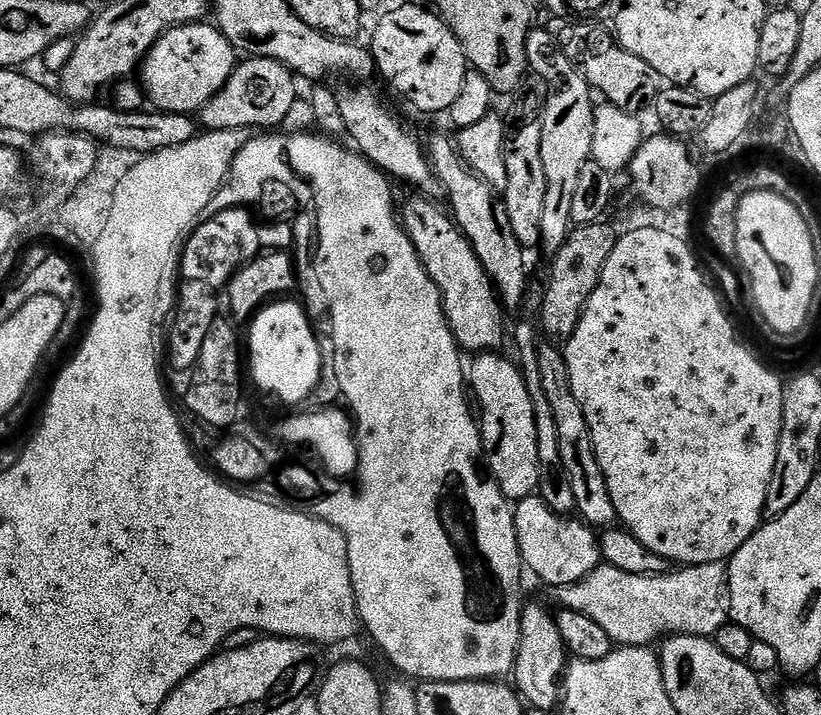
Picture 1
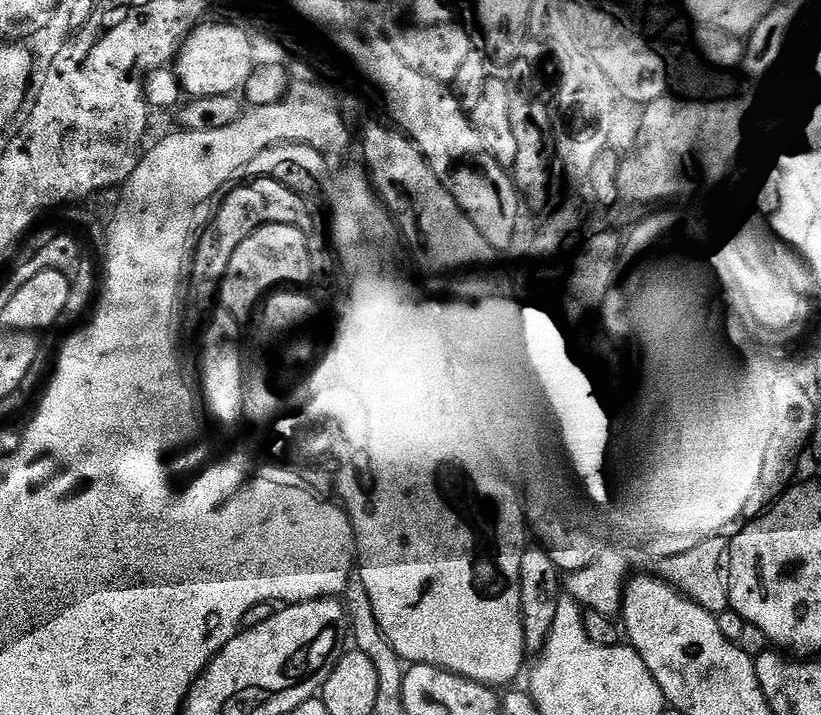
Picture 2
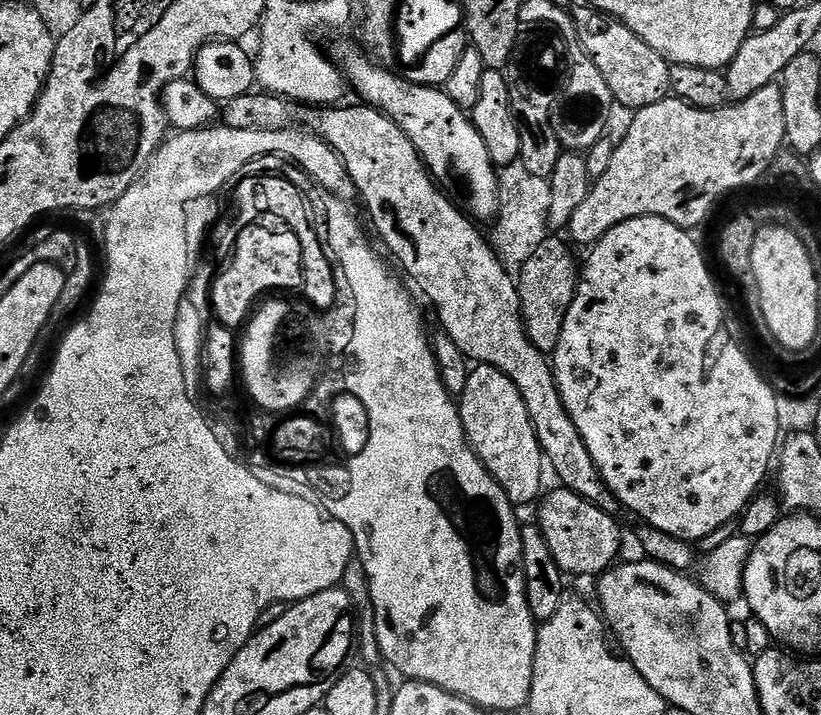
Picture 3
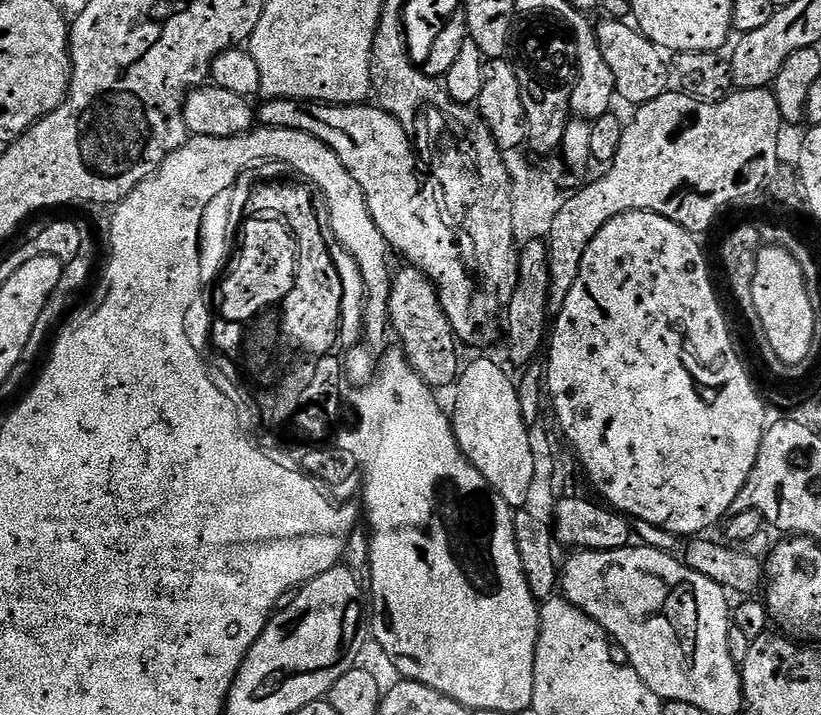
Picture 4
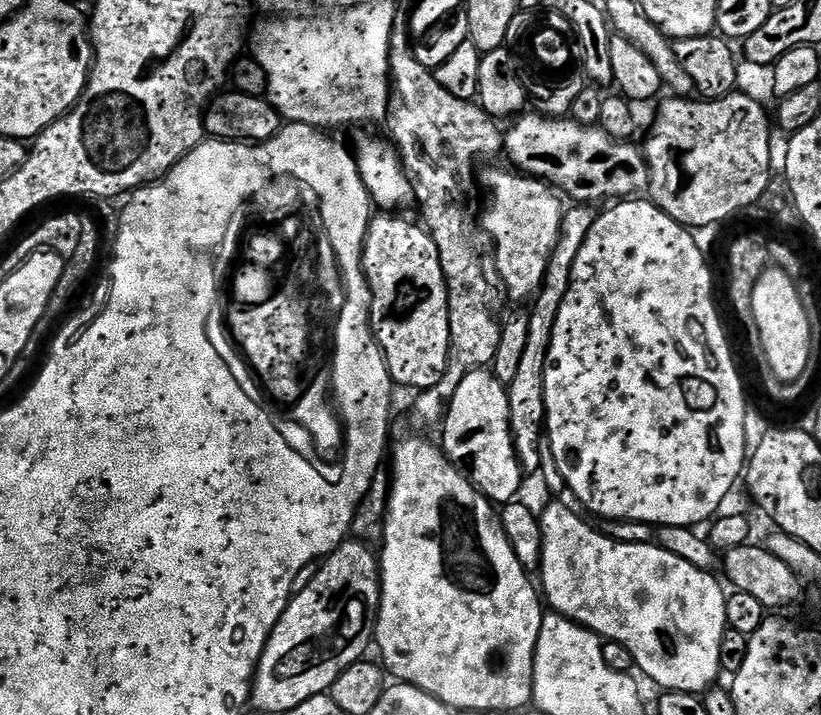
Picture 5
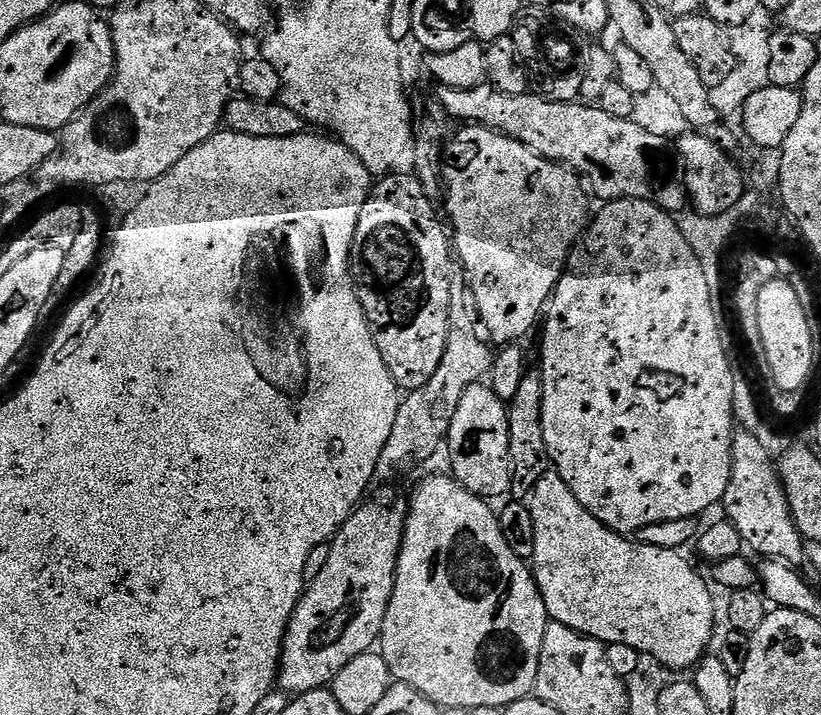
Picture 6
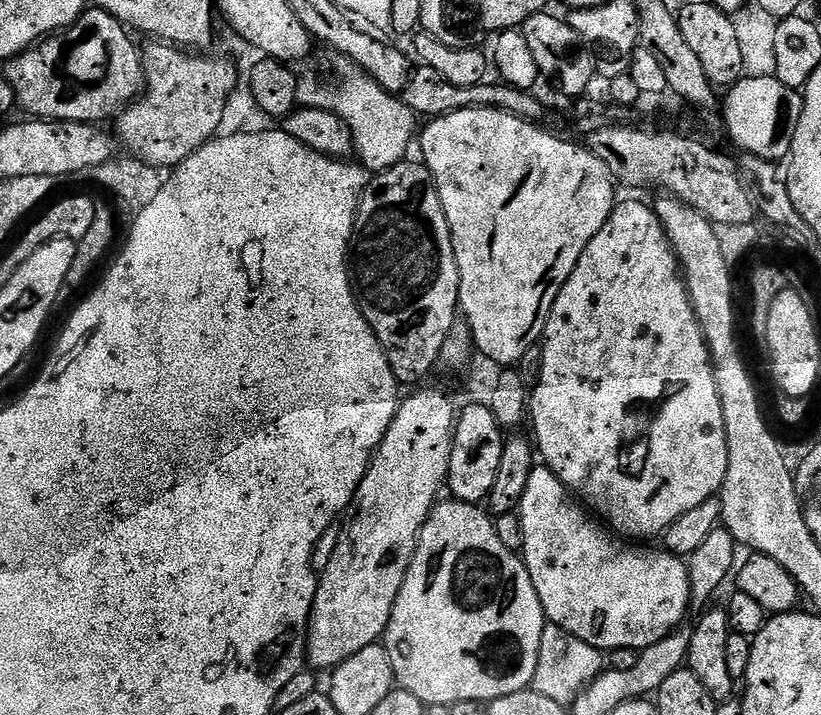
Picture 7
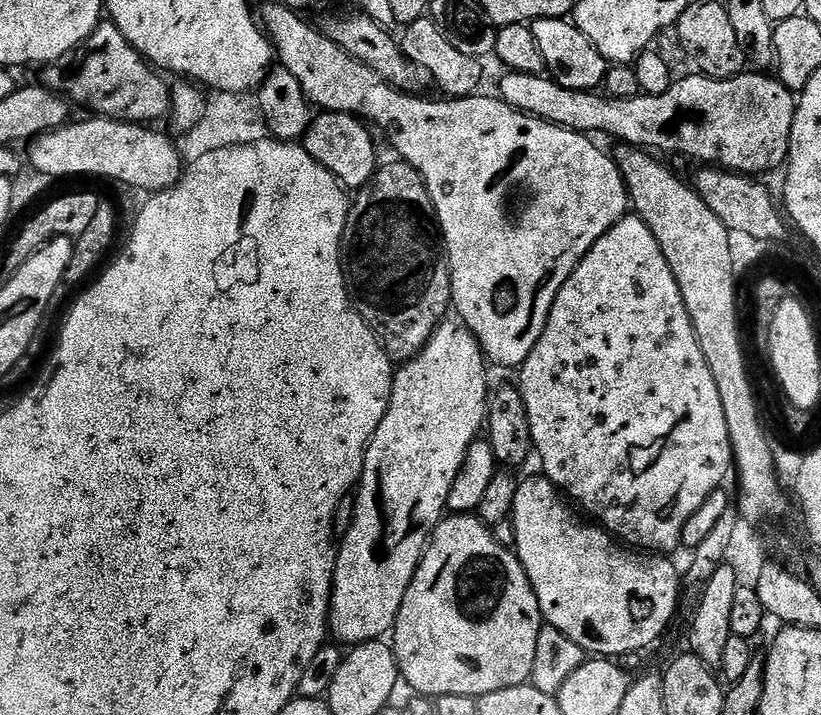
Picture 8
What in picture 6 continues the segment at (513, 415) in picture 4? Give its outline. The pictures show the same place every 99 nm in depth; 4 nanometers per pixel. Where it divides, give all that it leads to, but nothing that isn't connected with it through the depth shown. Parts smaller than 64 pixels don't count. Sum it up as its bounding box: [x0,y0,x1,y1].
[446,383,512,497]

